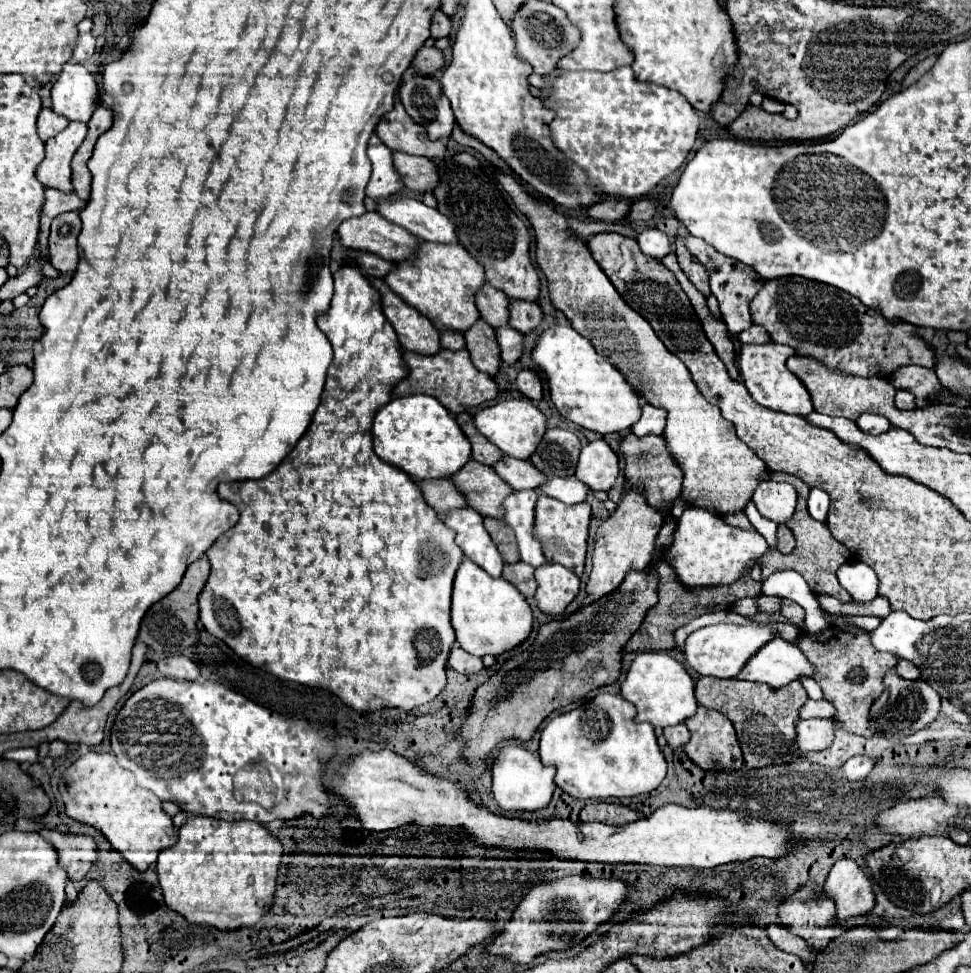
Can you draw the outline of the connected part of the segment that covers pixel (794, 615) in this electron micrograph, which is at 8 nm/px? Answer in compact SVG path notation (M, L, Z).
M788 600L782 602L782 610L776 612L776 614L784 616L790 624L802 624L802 620L804 620L804 610L802 610L798 604L788 602Z

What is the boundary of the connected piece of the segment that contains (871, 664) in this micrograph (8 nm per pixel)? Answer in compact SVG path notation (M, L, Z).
M834 626L824 630L824 634L800 634L794 642L808 662L814 666L814 680L820 684L824 698L836 708L834 722L838 722L846 732L854 732L860 736L872 736L868 730L868 710L872 702L882 694L882 678L884 674L896 666L898 658L888 652L878 652L866 634L850 634L842 632Z

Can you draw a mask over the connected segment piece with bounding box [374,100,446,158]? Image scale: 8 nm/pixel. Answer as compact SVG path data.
M396 100L394 108L382 116L374 132L390 150L400 150L406 154L426 156L426 158L446 156L446 142L428 140L424 128L412 122L400 100Z

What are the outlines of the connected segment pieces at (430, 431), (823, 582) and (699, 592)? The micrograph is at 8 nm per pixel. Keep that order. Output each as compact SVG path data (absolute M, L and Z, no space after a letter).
M412 394L390 400L374 414L374 452L388 464L404 470L416 480L448 478L470 460L470 442L452 414L428 394Z
M770 472L770 479L777 482L790 483L796 488L796 492L798 492L798 506L796 506L794 518L790 518L786 522L786 526L796 534L796 548L788 556L778 554L774 548L770 548L768 554L762 558L762 580L766 580L768 576L772 576L774 572L780 572L780 570L796 570L798 574L804 576L804 580L808 582L810 590L816 596L828 594L828 596L838 598L840 602L851 602L851 595L840 586L840 582L836 578L836 570L840 568L840 564L844 564L848 560L850 552L848 552L848 548L844 544L840 544L840 542L836 542L832 538L832 534L830 534L830 530L828 530L828 526L824 522L816 522L814 518L810 518L808 508L806 508L806 500L808 500L808 494L810 494L810 486L804 484L800 478L783 472Z
M664 560L656 564L658 572L658 604L652 606L642 622L642 630L634 632L632 638L626 642L624 652L660 652L660 650L672 650L674 648L674 630L688 624L692 618L698 618L702 614L712 612L714 606L732 606L740 598L756 598L760 594L762 580L756 582L752 580L750 574L744 574L740 582L734 582L732 586L716 586L716 588L696 588L696 590L686 590L686 586L680 586L676 580L676 574L670 566L666 566Z

